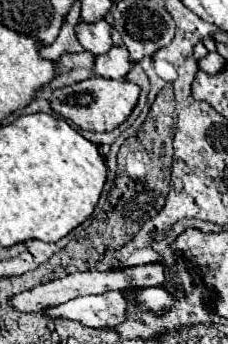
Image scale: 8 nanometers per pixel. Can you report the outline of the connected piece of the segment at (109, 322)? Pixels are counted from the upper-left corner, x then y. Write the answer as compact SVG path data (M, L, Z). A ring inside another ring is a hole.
M104 292L98 296L78 296L42 312L48 320L74 320L92 328L114 328L126 316L124 292Z

